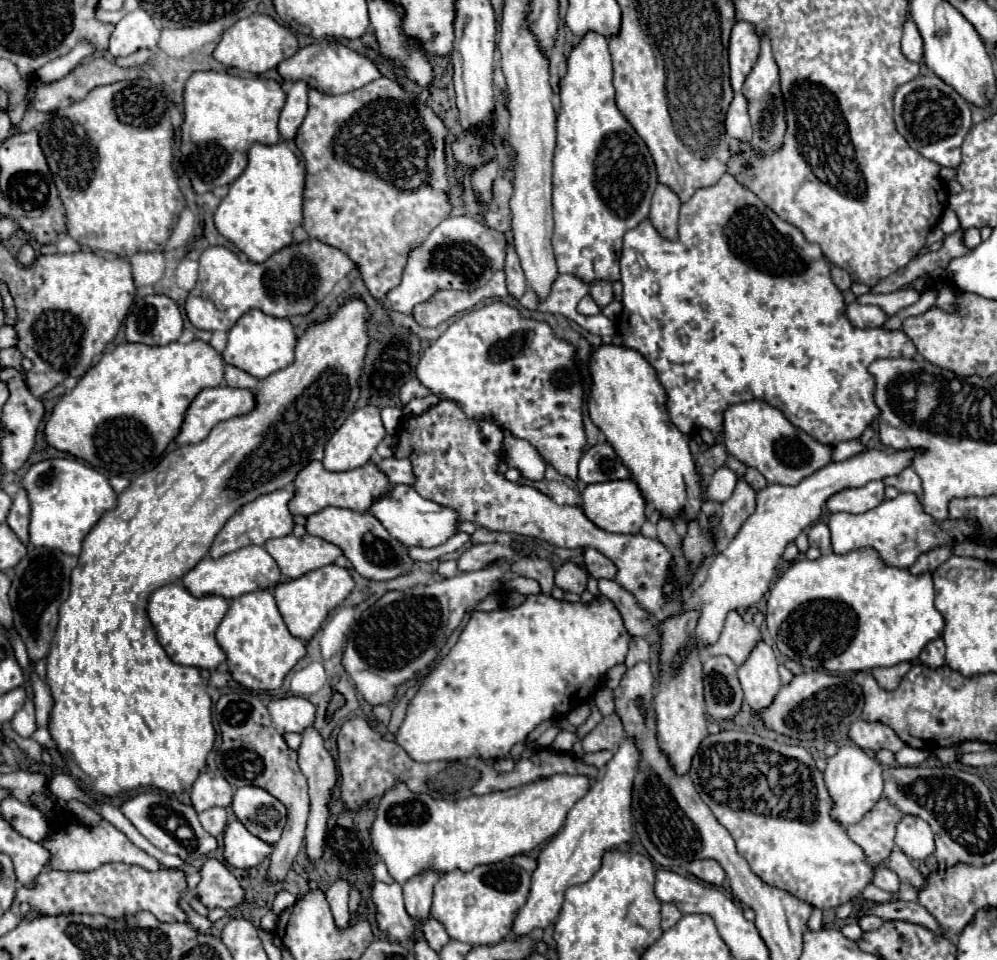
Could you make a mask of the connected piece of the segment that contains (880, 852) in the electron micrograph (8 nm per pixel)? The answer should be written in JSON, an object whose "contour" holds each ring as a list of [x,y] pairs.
{"contour":[[[882,797],[856,825],[848,825],[846,831],[864,849],[868,861],[880,865],[894,849],[894,829],[902,817],[904,813]]]}

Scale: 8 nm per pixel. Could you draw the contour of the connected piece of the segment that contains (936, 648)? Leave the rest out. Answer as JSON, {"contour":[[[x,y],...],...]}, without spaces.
{"contour":[[[934,639],[930,641],[922,653],[920,653],[920,663],[928,665],[930,669],[938,669],[940,665],[944,665],[944,641],[942,639]]]}

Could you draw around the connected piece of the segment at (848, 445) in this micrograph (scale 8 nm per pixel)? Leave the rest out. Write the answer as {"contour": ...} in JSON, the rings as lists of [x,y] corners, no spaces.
{"contour":[[[858,439],[856,441],[842,441],[840,445],[836,445],[832,449],[832,459],[834,461],[844,461],[844,459],[850,459],[850,457],[862,453],[864,449],[866,449],[866,445],[862,441],[858,441]]]}

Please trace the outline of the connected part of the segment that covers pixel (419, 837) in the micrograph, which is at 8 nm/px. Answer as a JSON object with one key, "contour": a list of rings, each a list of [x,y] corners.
{"contour":[[[552,775],[508,791],[496,791],[480,797],[472,795],[466,799],[448,801],[448,799],[434,799],[426,793],[416,795],[402,781],[398,781],[392,789],[388,789],[388,793],[382,795],[374,823],[368,829],[372,837],[372,851],[386,863],[390,877],[400,885],[404,885],[410,877],[416,877],[426,869],[436,873],[450,873],[454,869],[472,871],[478,865],[498,863],[508,857],[528,853],[546,839],[550,839],[552,835],[556,835],[564,825],[566,813],[578,799],[586,795],[588,787],[590,781],[584,775]]]}

